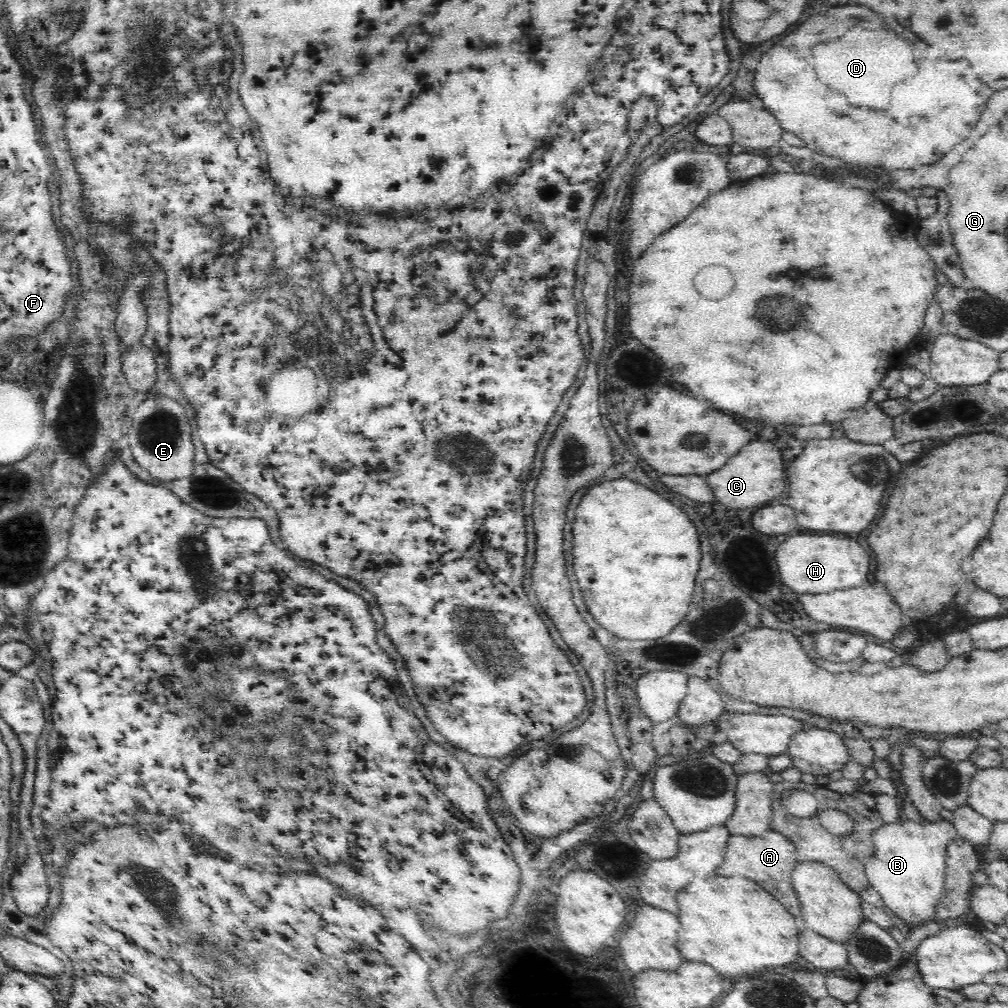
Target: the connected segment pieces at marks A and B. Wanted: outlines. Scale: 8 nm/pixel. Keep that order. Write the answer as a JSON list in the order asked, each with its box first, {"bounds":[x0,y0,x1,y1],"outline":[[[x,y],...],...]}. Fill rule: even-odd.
[{"bounds":[715,830,804,930],"outline":[[[770,830],[762,834],[762,836],[730,835],[728,844],[726,844],[724,862],[716,868],[715,874],[725,877],[738,875],[757,882],[762,888],[772,894],[776,900],[780,901],[782,905],[786,906],[786,911],[788,911],[788,913],[792,914],[792,916],[796,916],[795,920],[798,922],[798,928],[804,930],[804,928],[802,928],[804,921],[800,908],[800,899],[798,899],[798,895],[796,895],[791,881],[791,874],[794,872],[796,865],[796,855],[794,855],[792,842],[779,832]]]},{"bounds":[865,819,958,927],"outline":[[[910,819],[886,823],[874,831],[873,855],[865,864],[868,882],[874,887],[884,906],[906,924],[918,927],[935,918],[944,888],[946,846],[958,837],[953,822],[940,819],[931,823],[914,823]]]}]

